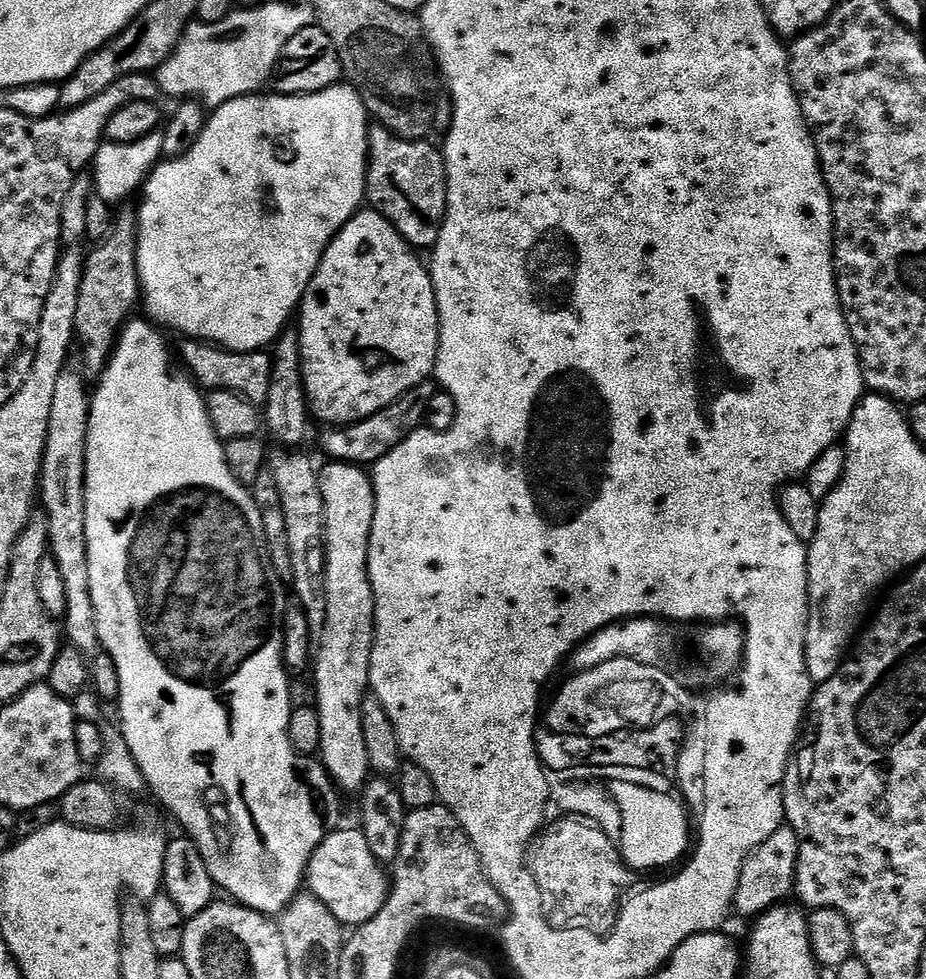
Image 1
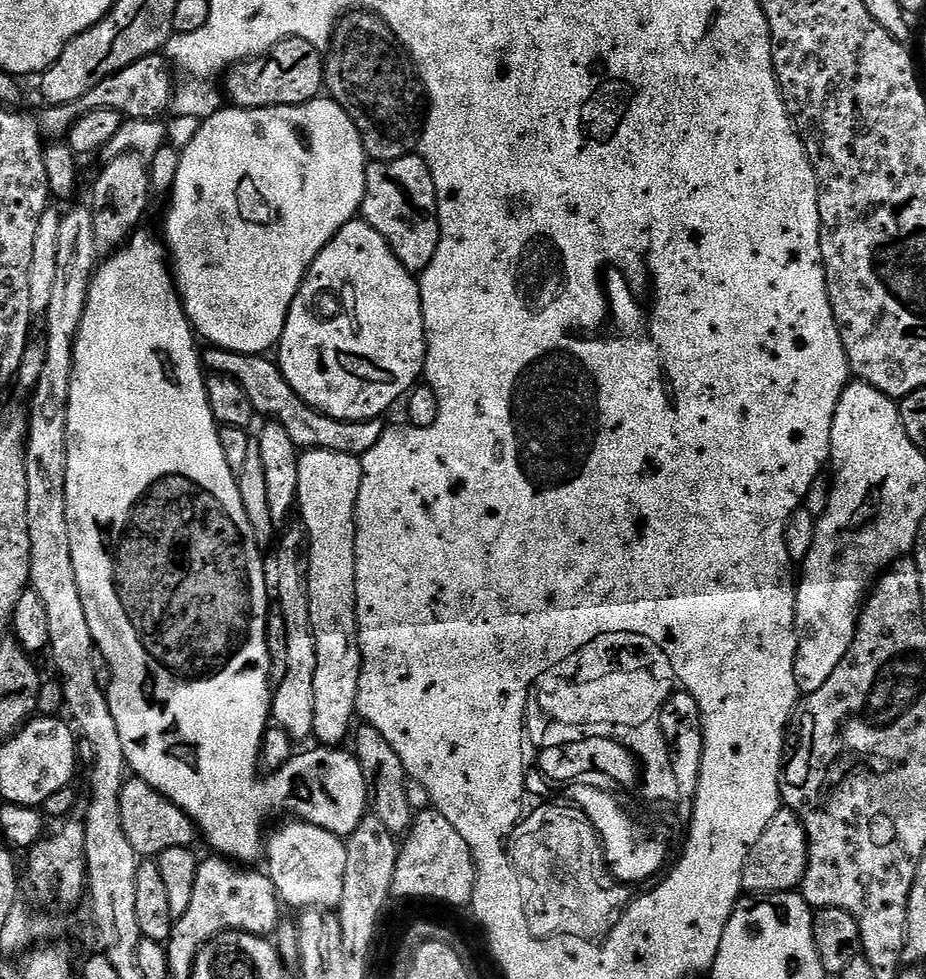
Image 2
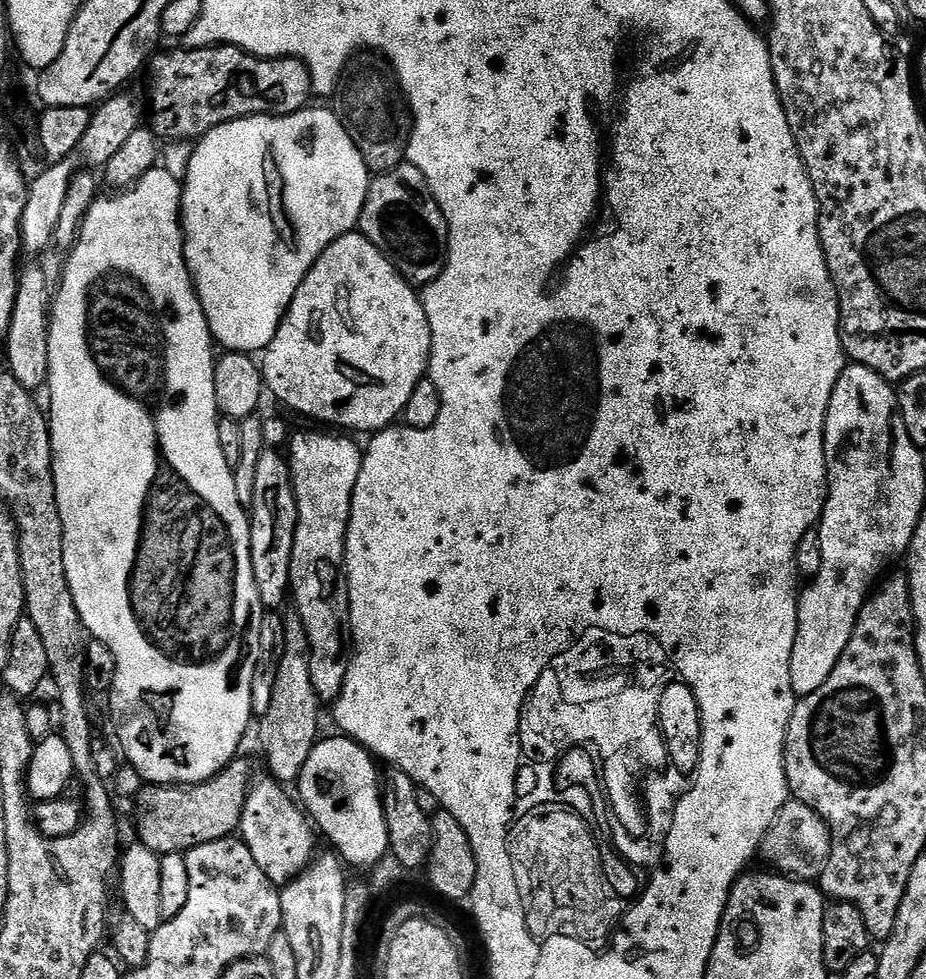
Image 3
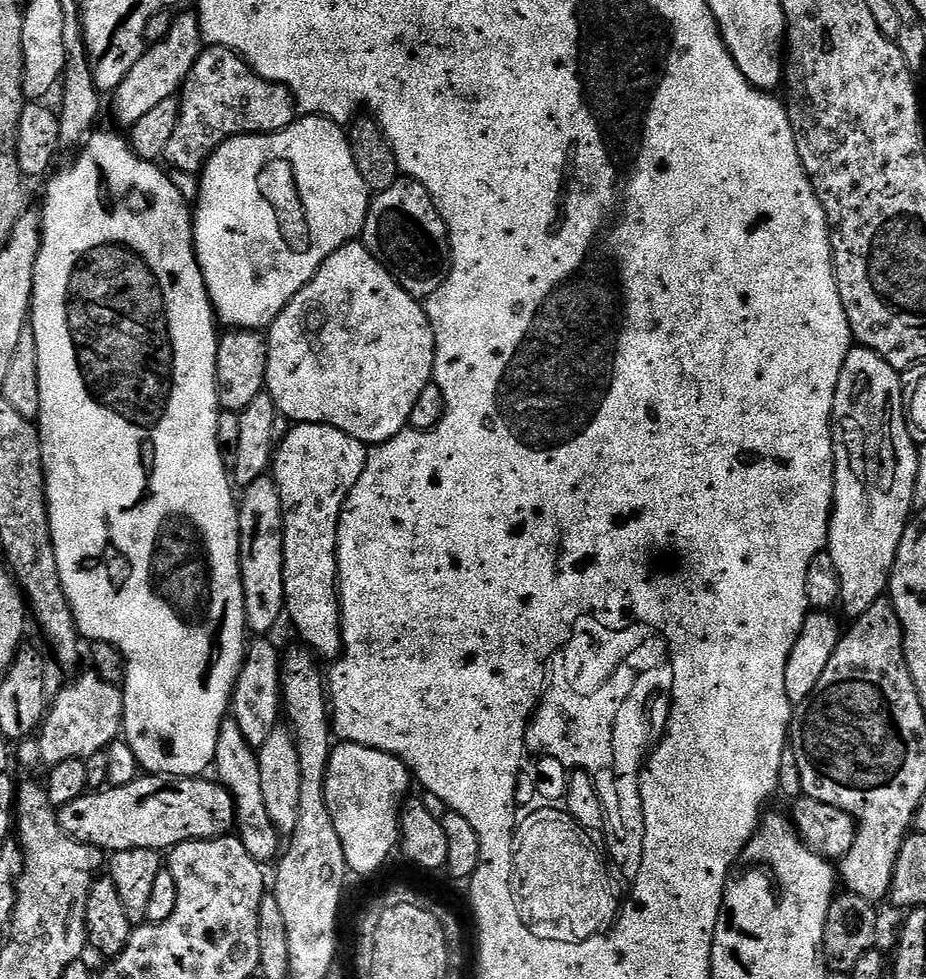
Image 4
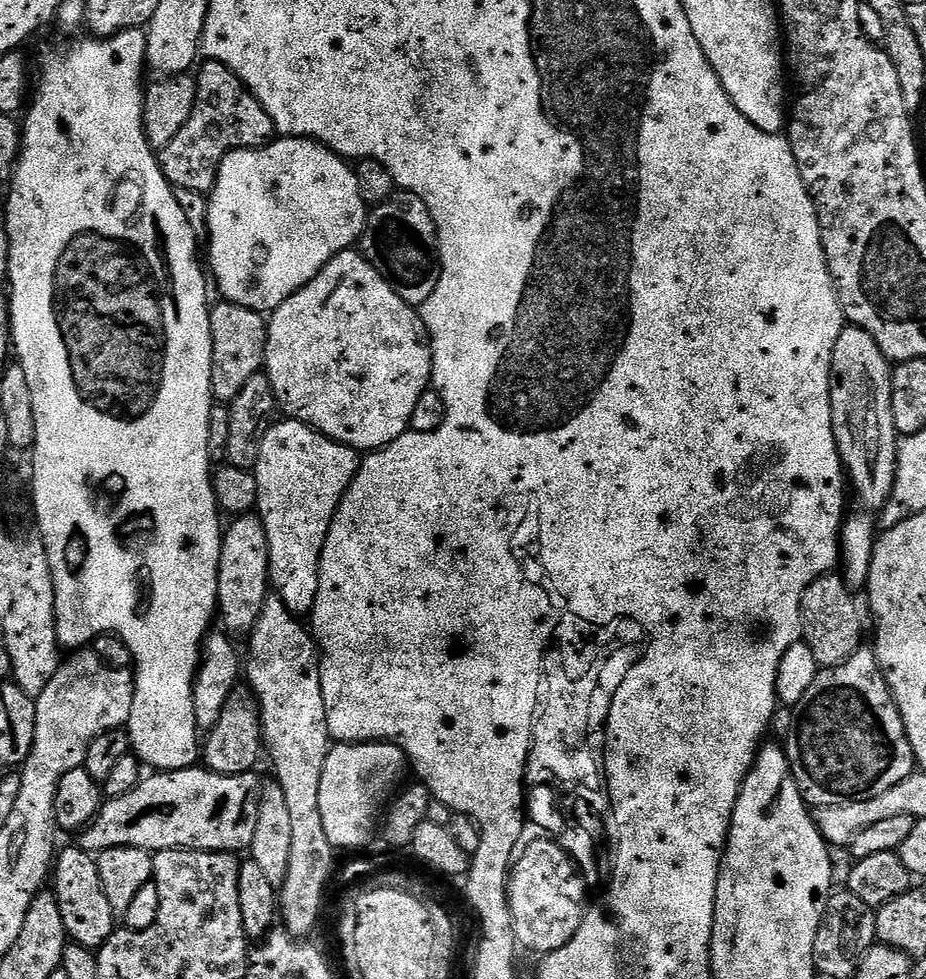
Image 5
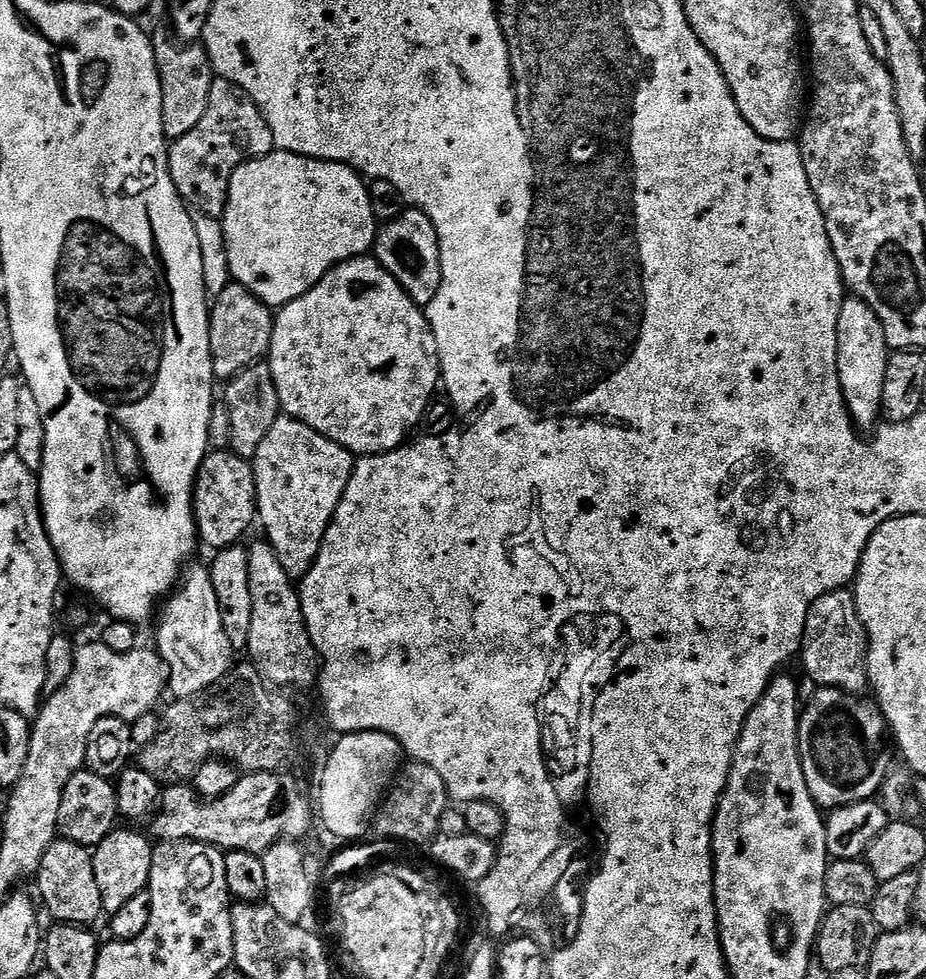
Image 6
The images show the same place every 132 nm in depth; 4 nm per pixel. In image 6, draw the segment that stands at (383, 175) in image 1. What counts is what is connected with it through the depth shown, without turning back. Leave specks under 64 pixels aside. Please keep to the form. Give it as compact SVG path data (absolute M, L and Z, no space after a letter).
M409 207L398 218L387 221L376 233L374 255L380 265L408 291L415 304L426 306L438 294L442 262L434 222L420 209Z

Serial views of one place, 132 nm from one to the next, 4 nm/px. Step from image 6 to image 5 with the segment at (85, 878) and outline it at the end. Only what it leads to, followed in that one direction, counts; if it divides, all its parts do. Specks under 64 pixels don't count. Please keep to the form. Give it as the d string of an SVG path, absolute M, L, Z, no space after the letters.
M73 846L59 853L54 860L54 871L50 876L50 888L59 904L62 922L68 931L69 941L98 950L112 937L118 927L118 918L110 910L106 890L102 890L102 878L98 874L96 856Z

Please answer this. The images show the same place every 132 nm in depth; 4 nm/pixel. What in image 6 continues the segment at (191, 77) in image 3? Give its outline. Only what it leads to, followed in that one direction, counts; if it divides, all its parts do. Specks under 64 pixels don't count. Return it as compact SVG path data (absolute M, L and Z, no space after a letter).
M216 78L210 86L210 102L206 102L202 122L198 122L190 134L171 141L168 149L170 178L193 213L220 218L226 210L228 183L234 170L248 160L270 155L275 148L274 134L270 134L270 126L250 94L234 82Z

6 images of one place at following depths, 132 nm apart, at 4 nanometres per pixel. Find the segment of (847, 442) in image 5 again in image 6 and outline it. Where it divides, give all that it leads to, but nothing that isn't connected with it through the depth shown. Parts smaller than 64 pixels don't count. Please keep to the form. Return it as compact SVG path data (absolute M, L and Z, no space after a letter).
M849 295L842 302L842 310L838 314L838 378L848 412L852 415L852 422L857 429L875 429L881 419L882 386L886 383L886 362L889 355L890 349L886 342L886 334L882 330L882 322L878 322L878 314L874 314L874 310L870 310L870 306L866 306L866 302Z

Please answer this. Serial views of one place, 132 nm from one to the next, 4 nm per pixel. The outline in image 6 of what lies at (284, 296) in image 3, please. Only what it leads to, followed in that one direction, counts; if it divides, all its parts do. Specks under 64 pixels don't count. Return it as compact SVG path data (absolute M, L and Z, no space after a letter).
M273 150L270 155L257 160L248 160L242 166L238 166L238 170L234 170L228 183L228 201L222 223L224 223L224 256L228 259L228 272L232 275L229 277L235 283L246 286L246 290L250 290L250 294L254 294L263 304L273 310L279 310L284 305L294 302L294 298L302 298L302 294L309 292L336 265L353 260L355 256L369 255L376 247L376 233L378 231L378 221L372 209L372 193L365 177L349 168L347 164L339 164L329 160L315 160L309 156L299 156L293 152L279 150Z

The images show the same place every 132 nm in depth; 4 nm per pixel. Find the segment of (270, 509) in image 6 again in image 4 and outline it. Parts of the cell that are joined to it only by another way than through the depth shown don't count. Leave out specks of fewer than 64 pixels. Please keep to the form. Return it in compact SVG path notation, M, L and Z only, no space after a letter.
M296 424L284 436L284 441L277 443L274 448L274 455L270 465L270 479L276 484L276 490L280 495L282 510L284 511L284 606L287 619L292 619L296 632L301 636L303 643L317 657L325 656L328 662L335 661L342 651L340 642L340 608L338 601L338 585L336 583L336 527L340 521L340 511L344 505L344 499L350 494L350 490L358 482L362 474L364 464L368 460L369 449L361 440L350 438L342 430L331 428L325 424Z

